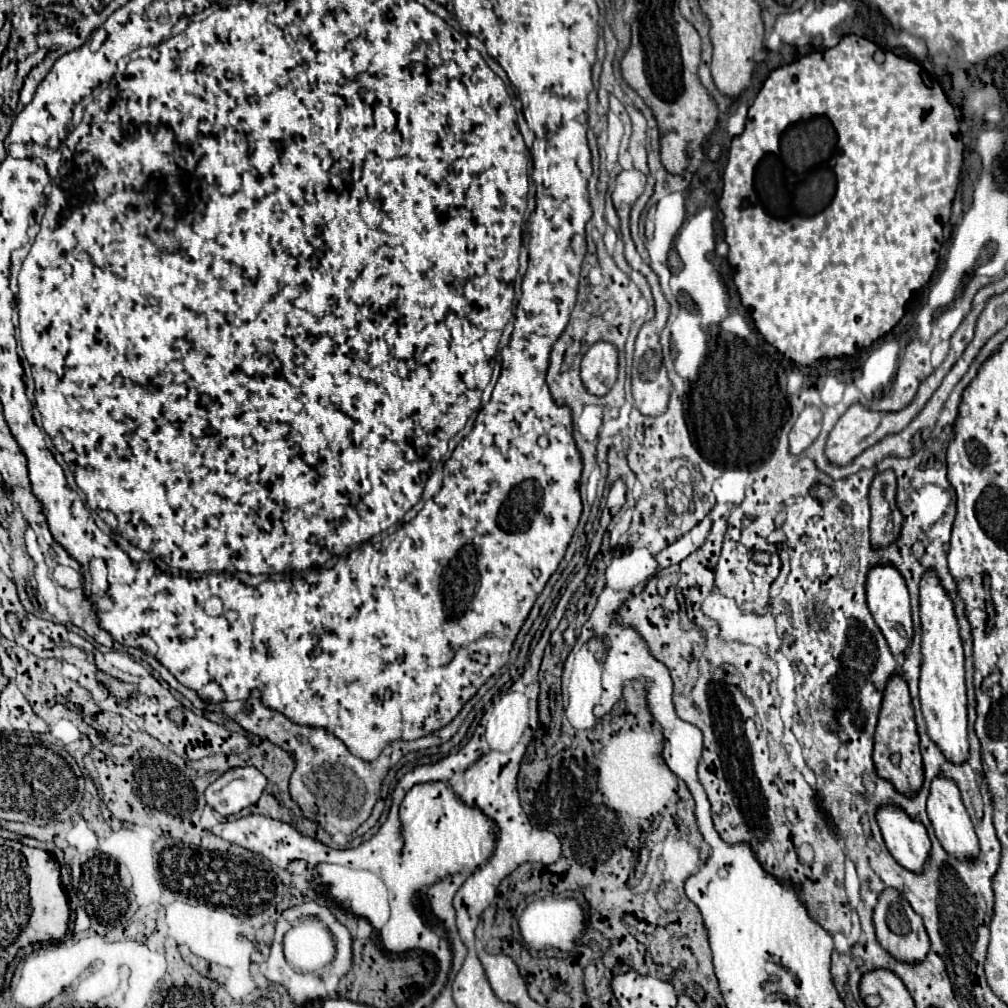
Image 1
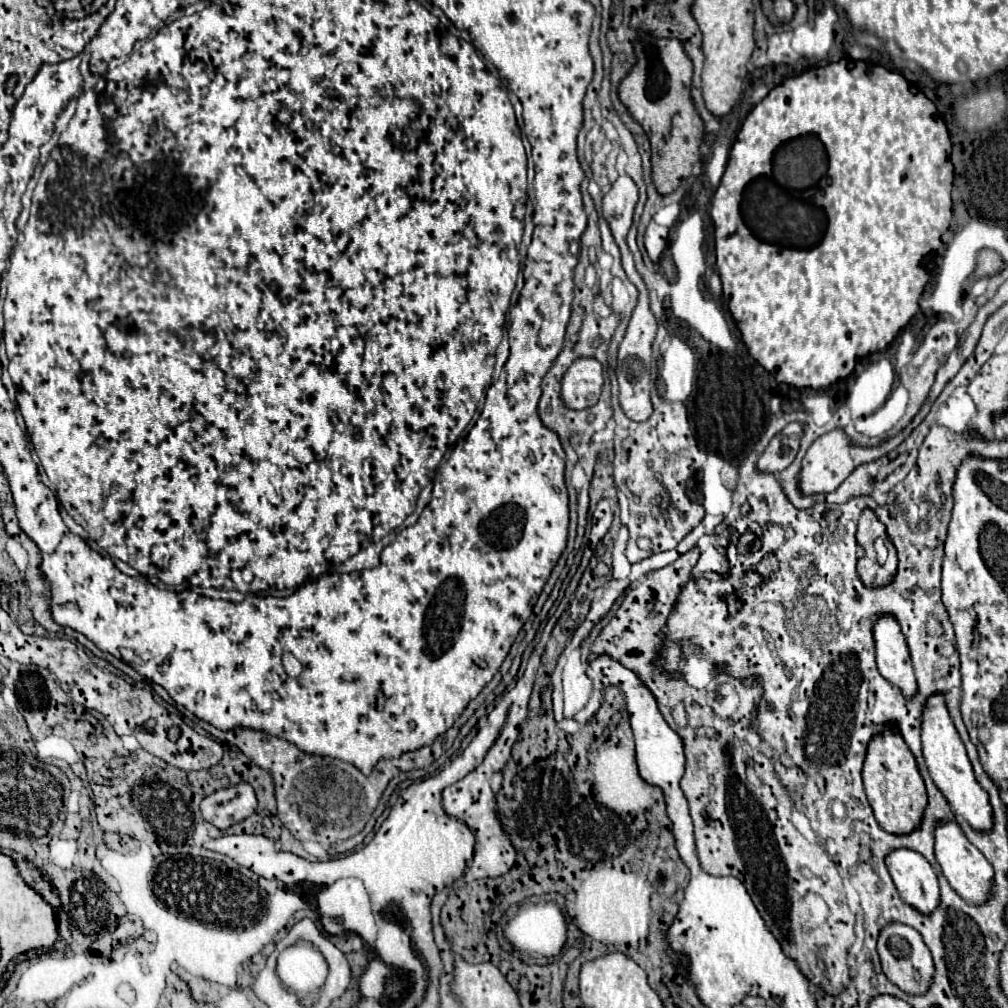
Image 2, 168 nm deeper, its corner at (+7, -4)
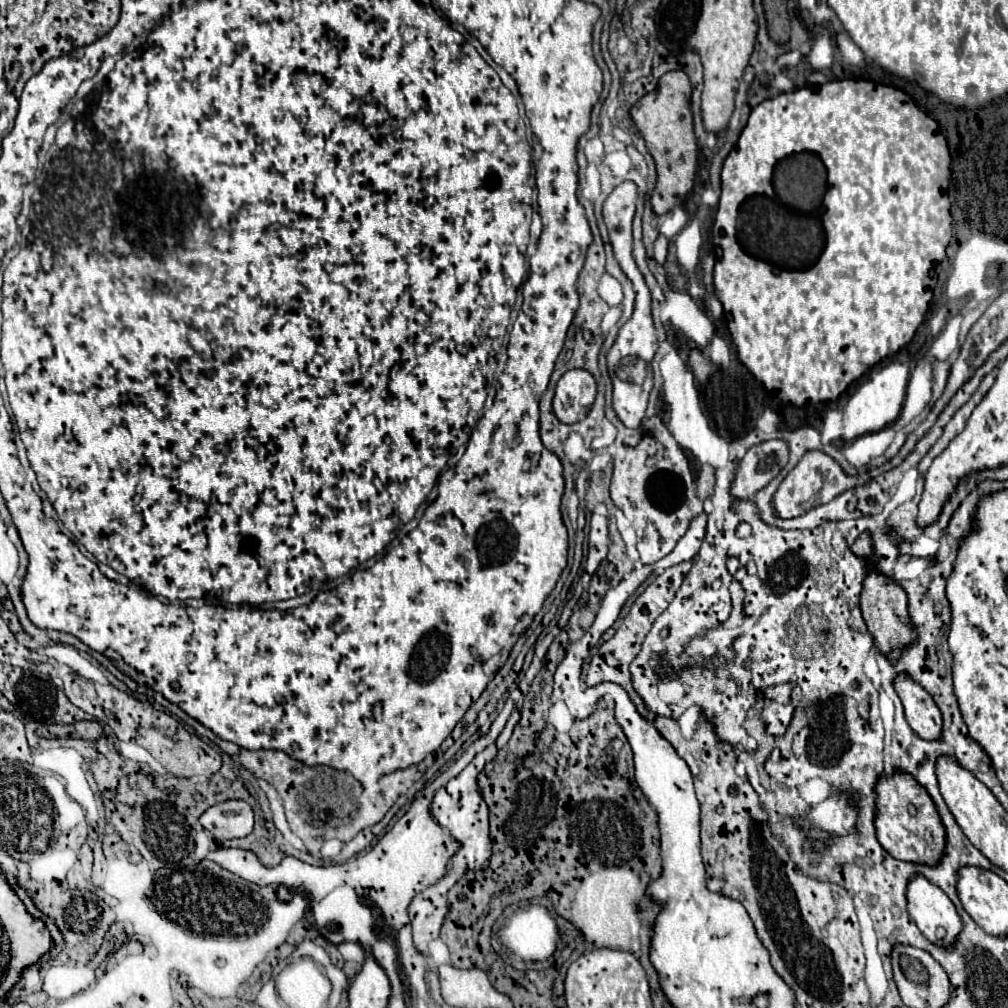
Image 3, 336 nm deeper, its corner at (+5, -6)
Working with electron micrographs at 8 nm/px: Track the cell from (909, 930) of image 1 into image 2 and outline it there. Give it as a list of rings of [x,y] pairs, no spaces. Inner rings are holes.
[[[899,921],[887,923],[879,931],[877,953],[879,953],[879,959],[881,959],[885,975],[895,985],[899,985],[903,991],[913,993],[913,995],[921,995],[921,993],[925,993],[929,989],[931,977],[933,977],[933,959],[931,959],[931,953],[927,949],[927,945],[921,939],[921,935],[917,933],[917,929],[913,929],[909,925],[903,925]]]

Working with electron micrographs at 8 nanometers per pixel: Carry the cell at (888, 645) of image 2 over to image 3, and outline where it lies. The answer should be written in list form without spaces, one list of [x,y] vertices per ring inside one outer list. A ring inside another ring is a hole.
[[[903,673],[895,677],[895,689],[905,707],[909,727],[921,739],[941,739],[943,719],[933,697],[927,691],[923,691],[923,687],[919,687],[913,679],[907,679],[907,675]]]

